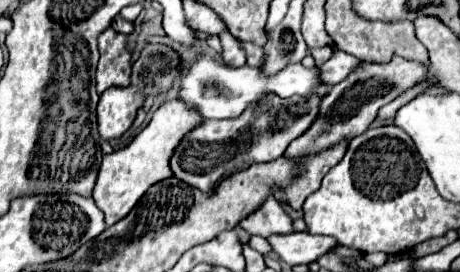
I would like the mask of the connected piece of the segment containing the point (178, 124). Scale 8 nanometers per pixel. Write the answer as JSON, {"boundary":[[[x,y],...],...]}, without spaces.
{"boundary":[[[167,100],[155,110],[151,122],[131,140],[131,144],[103,156],[93,196],[95,204],[105,212],[107,226],[129,214],[129,210],[153,184],[173,176],[169,168],[169,156],[173,156],[173,148],[177,148],[181,138],[185,138],[185,132],[191,132],[197,124],[201,124],[201,120],[203,116],[197,116],[193,108],[185,108],[181,100]]]}

